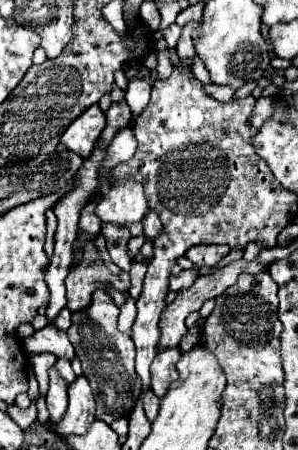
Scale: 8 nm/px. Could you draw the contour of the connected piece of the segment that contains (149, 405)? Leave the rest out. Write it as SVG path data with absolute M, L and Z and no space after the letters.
M148 390L148 392L142 396L142 402L144 402L144 412L146 412L148 420L150 420L150 422L152 422L152 420L156 420L160 398L158 398L158 396L154 396L154 392L150 392L150 390Z

